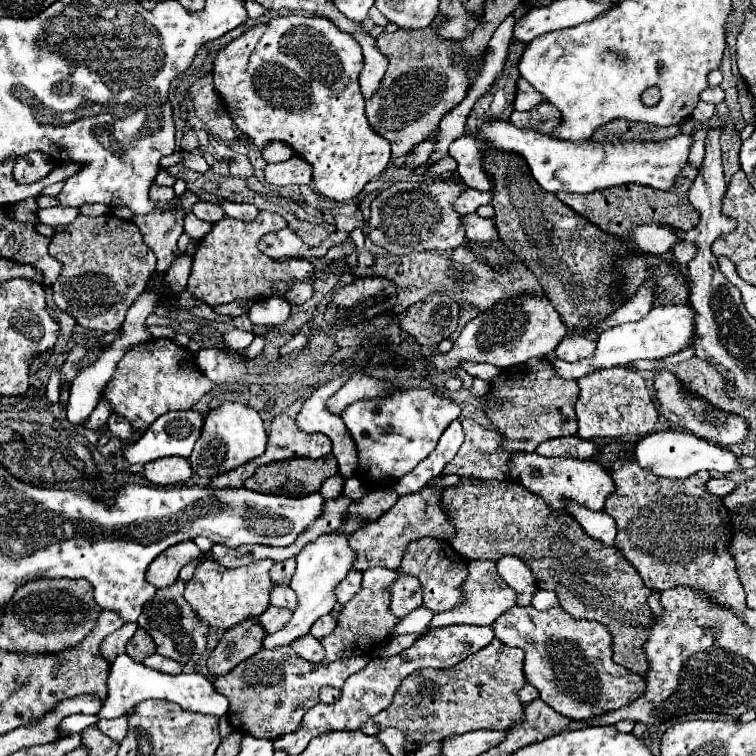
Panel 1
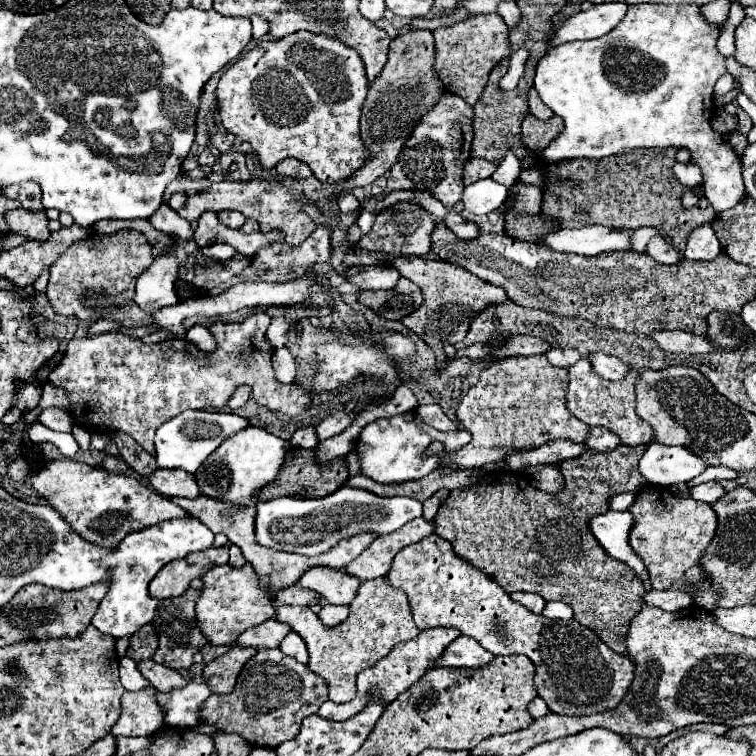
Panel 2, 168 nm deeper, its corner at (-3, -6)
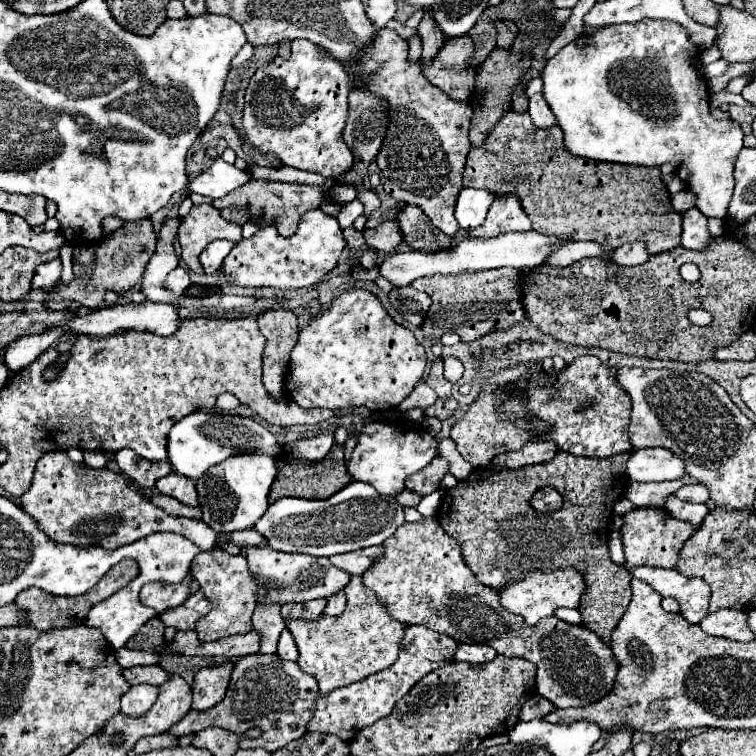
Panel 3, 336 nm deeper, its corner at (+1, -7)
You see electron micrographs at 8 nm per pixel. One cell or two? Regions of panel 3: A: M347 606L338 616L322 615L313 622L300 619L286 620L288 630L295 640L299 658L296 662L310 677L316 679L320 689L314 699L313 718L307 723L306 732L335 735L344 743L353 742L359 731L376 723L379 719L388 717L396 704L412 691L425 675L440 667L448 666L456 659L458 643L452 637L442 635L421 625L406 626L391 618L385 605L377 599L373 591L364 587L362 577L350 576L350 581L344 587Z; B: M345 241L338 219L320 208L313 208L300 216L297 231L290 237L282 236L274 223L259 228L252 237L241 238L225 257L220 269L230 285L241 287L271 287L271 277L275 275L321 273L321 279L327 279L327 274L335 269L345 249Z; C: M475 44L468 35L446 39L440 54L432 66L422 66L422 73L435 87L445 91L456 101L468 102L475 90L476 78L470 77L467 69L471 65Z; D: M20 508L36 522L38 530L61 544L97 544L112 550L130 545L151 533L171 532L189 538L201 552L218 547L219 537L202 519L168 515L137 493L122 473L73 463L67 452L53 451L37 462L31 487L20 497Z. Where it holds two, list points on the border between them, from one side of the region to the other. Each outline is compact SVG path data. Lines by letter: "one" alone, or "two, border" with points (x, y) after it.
A: two, border (406, 626), (398, 655), (383, 670), (329, 692), (320, 692)
B: one
C: one
D: one

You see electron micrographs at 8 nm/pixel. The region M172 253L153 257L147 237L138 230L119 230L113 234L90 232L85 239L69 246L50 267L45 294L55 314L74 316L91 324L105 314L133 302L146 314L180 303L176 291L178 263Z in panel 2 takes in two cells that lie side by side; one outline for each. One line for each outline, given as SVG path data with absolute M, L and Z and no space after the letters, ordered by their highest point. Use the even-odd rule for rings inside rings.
M119 230L113 234L90 232L85 239L69 246L50 267L45 294L55 314L74 316L91 324L105 314L125 308L134 301L136 278L153 264L153 250L138 230Z
M161 253L144 274L136 278L134 303L146 314L180 303L176 291L179 277L178 263L172 253Z

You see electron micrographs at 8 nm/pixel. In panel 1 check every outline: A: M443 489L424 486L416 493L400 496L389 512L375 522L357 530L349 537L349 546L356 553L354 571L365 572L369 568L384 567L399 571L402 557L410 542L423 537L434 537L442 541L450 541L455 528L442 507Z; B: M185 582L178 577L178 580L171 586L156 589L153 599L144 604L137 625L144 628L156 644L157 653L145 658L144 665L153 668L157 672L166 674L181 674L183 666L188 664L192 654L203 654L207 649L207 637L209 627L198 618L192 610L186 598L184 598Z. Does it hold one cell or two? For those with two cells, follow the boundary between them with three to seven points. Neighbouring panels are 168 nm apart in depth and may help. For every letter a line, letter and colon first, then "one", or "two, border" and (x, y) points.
A: one
B: two, border (156, 653), (173, 658), (180, 665)

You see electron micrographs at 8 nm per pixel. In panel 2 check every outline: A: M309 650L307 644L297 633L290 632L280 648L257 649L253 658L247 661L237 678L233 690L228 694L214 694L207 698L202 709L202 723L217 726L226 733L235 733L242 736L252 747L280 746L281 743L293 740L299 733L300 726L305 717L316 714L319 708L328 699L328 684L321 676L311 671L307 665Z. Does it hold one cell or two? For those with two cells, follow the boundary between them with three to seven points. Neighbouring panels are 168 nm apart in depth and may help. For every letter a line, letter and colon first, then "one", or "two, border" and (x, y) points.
A: two, border (280, 648), (283, 653), (306, 664)

